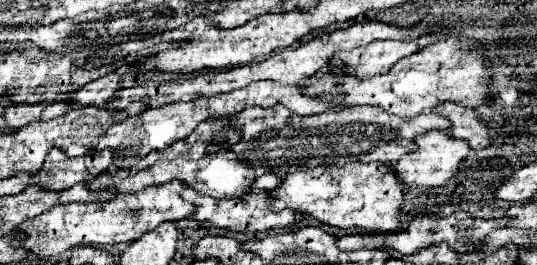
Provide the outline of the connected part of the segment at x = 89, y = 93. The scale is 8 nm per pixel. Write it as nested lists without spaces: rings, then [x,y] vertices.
[[[107,74],[103,78],[97,78],[97,80],[85,84],[77,92],[71,92],[69,102],[73,106],[97,106],[97,108],[103,108],[105,100],[109,100],[115,94],[115,90],[119,88],[119,82],[121,82],[119,74]]]

